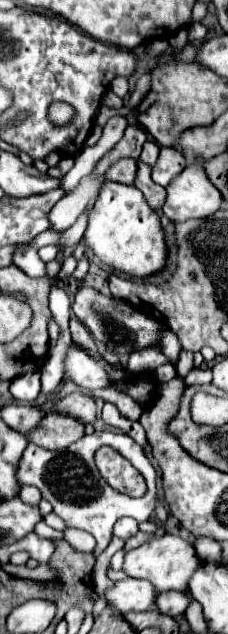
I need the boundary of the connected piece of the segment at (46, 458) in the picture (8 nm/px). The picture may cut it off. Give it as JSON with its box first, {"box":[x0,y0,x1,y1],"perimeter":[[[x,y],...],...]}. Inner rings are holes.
{"box":[16,430,156,556],"perimeter":[[[108,430],[94,432],[90,436],[82,436],[78,442],[74,442],[68,448],[58,450],[58,452],[50,452],[50,450],[44,450],[44,448],[28,442],[28,446],[22,452],[22,458],[18,462],[18,468],[16,468],[16,480],[20,486],[24,486],[24,484],[36,486],[42,492],[42,498],[52,504],[52,512],[56,516],[60,516],[66,522],[66,526],[90,532],[96,538],[96,548],[92,552],[94,556],[98,556],[108,546],[108,542],[112,538],[112,526],[116,524],[118,518],[134,516],[138,522],[144,522],[154,512],[156,472],[154,472],[150,460],[144,456],[142,448],[124,432],[108,432]],[[102,444],[114,444],[114,448],[118,452],[124,452],[124,456],[132,462],[132,466],[136,466],[140,470],[140,474],[146,476],[148,490],[142,498],[124,496],[104,482],[104,478],[100,476],[100,472],[94,464],[94,452]]]}

